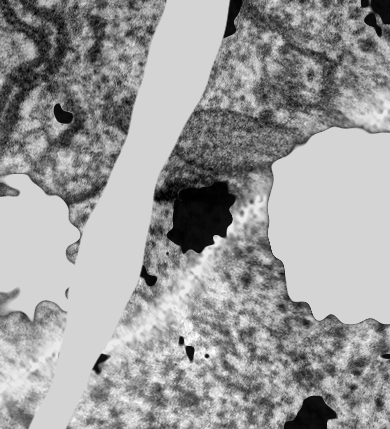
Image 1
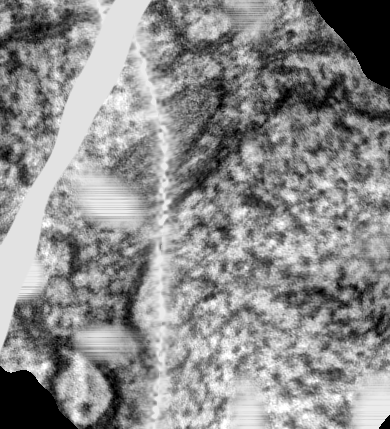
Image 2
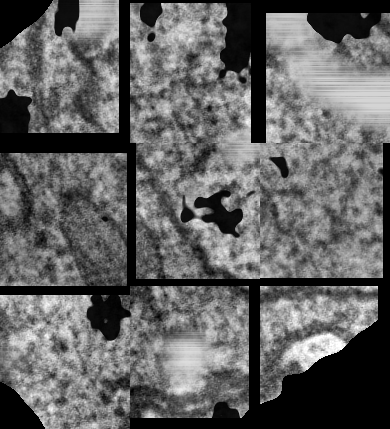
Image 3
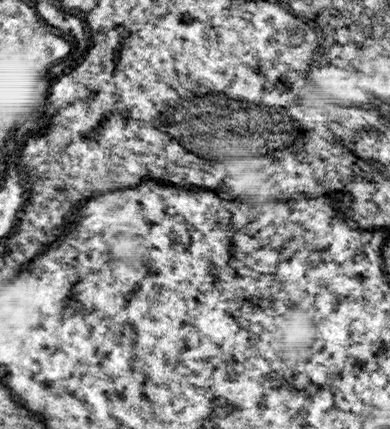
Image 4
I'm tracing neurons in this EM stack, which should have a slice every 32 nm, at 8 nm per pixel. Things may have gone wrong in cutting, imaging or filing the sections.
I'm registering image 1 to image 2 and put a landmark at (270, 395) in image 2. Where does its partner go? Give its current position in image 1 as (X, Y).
(126, 383)

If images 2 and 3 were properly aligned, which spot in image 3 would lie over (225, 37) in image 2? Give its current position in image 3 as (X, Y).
(19, 180)

